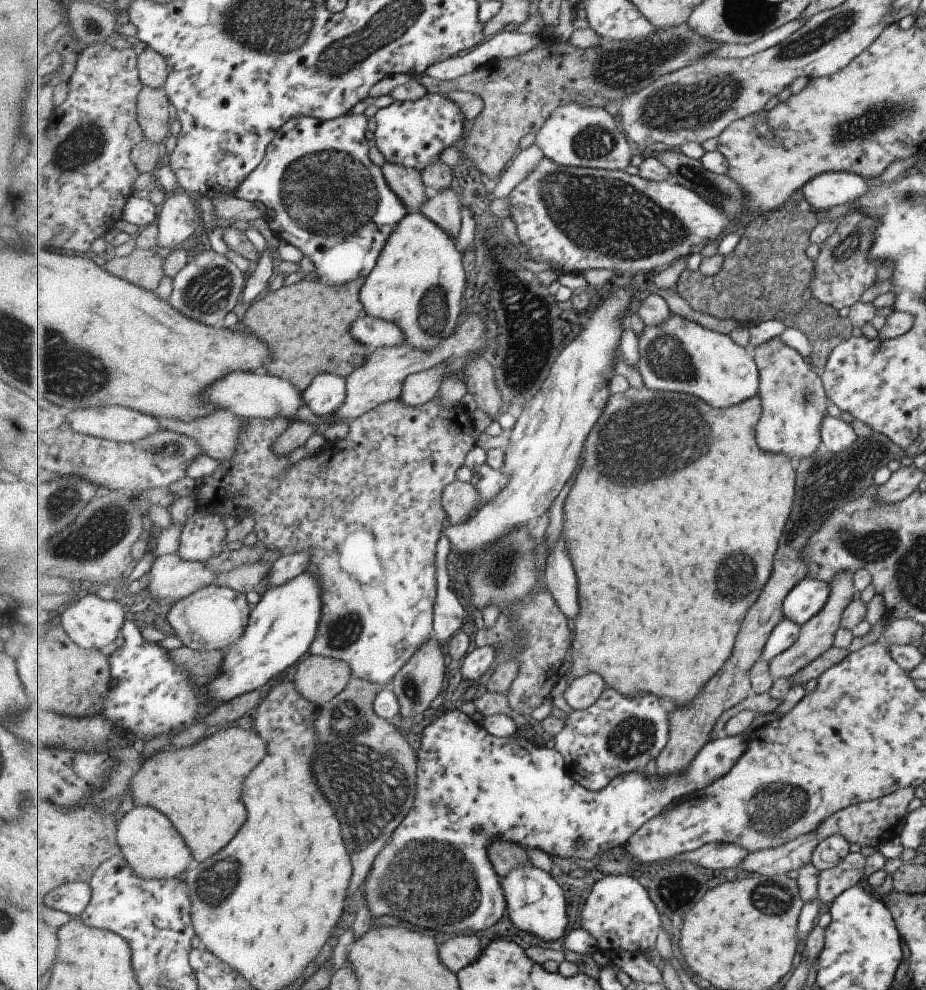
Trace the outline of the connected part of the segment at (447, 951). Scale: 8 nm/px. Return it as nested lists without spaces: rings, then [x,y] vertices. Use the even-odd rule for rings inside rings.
[[[461,934],[439,946],[442,963],[454,973],[458,973],[472,962],[479,960],[483,952],[481,938],[471,934]]]

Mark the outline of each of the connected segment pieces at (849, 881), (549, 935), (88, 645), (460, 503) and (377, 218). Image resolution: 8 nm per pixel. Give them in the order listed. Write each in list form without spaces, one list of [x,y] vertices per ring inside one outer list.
[[[859,852],[844,856],[833,868],[818,872],[817,899],[825,906],[850,887],[864,883],[866,858]]]
[[[526,866],[515,869],[504,879],[500,878],[507,899],[509,918],[517,928],[541,937],[547,942],[564,938],[568,933],[569,916],[565,913],[565,892],[557,880],[547,872]]]
[[[83,591],[80,597],[63,606],[57,613],[64,629],[69,636],[80,646],[86,649],[97,649],[109,652],[113,648],[113,640],[122,634],[125,620],[125,606],[119,604],[117,598],[105,600],[95,593]]]
[[[455,481],[446,486],[442,498],[446,513],[451,524],[465,521],[478,506],[480,492],[476,489],[475,481]]]
[[[363,113],[347,114],[334,119],[323,119],[303,115],[295,117],[294,120],[287,121],[282,129],[274,136],[274,142],[269,146],[262,164],[247,177],[247,180],[239,188],[238,196],[248,201],[261,202],[266,210],[265,218],[272,234],[277,238],[283,238],[286,242],[299,248],[303,252],[303,256],[311,259],[316,272],[324,283],[328,285],[344,285],[349,281],[354,281],[359,277],[368,277],[371,271],[378,264],[378,258],[382,253],[383,247],[387,245],[387,241],[395,232],[395,229],[401,224],[401,221],[408,215],[409,210],[406,204],[391,188],[383,174],[382,167],[375,166],[369,158],[369,132],[367,131],[367,116]]]

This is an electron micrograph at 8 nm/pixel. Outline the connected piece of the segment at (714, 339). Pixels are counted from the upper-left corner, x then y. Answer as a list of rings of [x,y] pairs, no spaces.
[[[671,313],[662,323],[644,324],[638,345],[638,370],[647,388],[689,393],[717,408],[741,405],[760,394],[761,374],[750,348],[739,346],[729,335],[705,328],[695,320]]]

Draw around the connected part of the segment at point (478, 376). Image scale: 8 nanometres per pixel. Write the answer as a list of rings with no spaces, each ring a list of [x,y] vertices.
[[[479,355],[466,368],[466,372],[468,393],[473,394],[479,408],[489,414],[491,420],[495,420],[504,402],[496,383],[494,366],[483,355]]]

